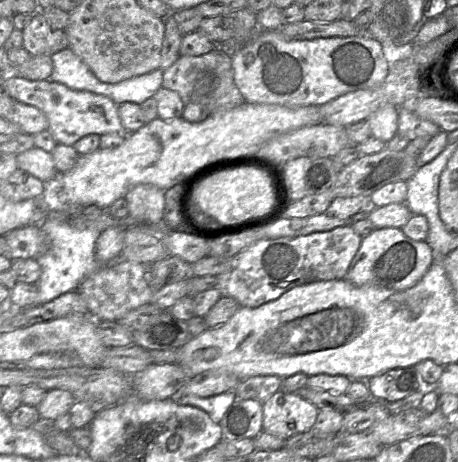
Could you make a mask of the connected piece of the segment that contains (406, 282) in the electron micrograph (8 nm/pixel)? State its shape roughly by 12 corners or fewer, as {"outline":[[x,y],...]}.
{"outline":[[401,228],[362,238],[346,279],[403,291],[433,263]]}

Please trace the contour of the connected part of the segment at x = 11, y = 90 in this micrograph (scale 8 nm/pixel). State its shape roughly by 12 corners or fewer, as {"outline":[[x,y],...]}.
{"outline":[[5,79],[14,100],[45,114],[57,143],[128,134],[107,96],[51,79]]}

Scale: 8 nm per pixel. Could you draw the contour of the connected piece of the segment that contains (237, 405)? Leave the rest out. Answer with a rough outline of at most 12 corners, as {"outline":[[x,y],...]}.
{"outline":[[237,399],[219,424],[224,440],[255,439],[263,403]]}

